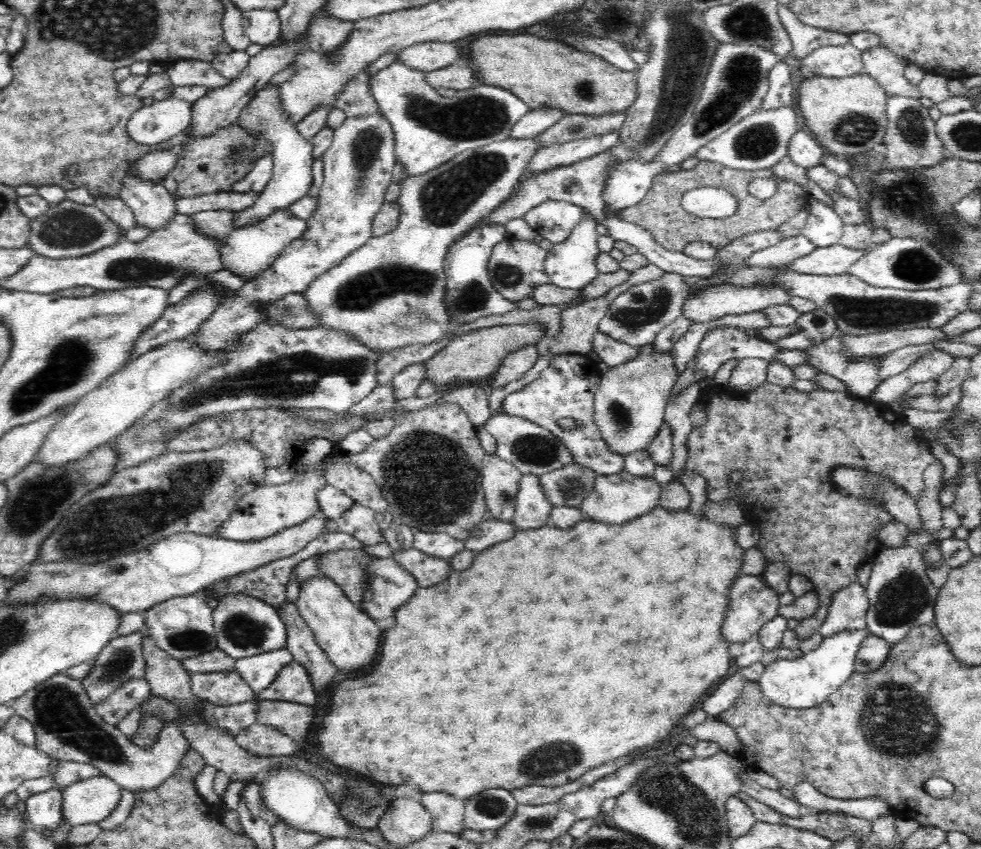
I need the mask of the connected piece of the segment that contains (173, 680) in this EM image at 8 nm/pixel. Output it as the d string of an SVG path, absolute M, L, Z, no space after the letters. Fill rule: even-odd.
M147 629L140 630L145 635L143 651L146 659L145 679L151 688L151 694L176 702L178 706L178 723L186 739L192 744L192 749L200 752L205 759L206 765L210 765L216 771L224 772L233 782L250 782L255 779L261 780L268 773L276 769L298 768L301 772L308 772L310 776L316 776L322 785L326 787L328 794L334 803L345 801L345 782L342 776L332 774L326 768L320 768L304 758L290 758L289 756L256 756L243 750L236 742L235 735L206 724L202 719L202 704L196 700L196 695L191 689L191 676L181 660L171 657L166 651L160 649L156 641L152 639Z

